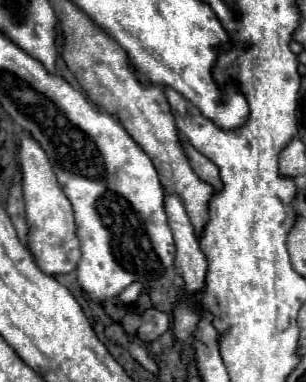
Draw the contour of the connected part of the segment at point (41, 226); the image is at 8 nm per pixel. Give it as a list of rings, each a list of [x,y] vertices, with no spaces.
[[[25,132],[19,146],[19,164],[21,164],[21,174],[23,174],[21,182],[23,182],[23,200],[25,200],[25,218],[29,224],[27,246],[37,266],[43,272],[49,272],[53,276],[69,274],[77,268],[77,262],[81,258],[73,208],[57,182],[57,176],[47,160],[45,150],[37,144],[37,140],[33,140]]]

